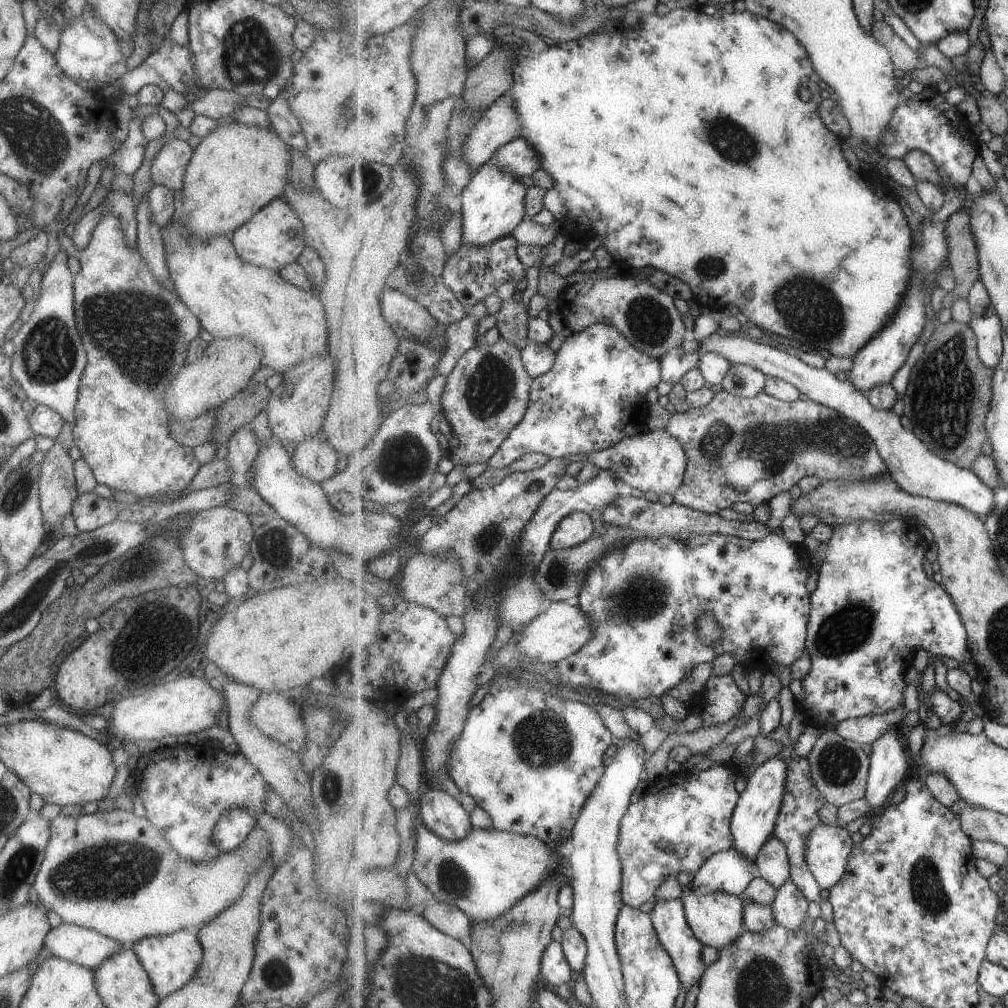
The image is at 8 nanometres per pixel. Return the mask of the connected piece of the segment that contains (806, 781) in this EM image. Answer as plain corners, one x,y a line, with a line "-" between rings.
793,756
789,759
789,781
786,784
786,794
784,804
777,822
775,836
778,837
788,847
791,865
793,868
793,879
802,887
806,896
817,903
820,903
822,918
829,924
835,924
835,906
829,900
822,900
822,887
818,877
814,874
809,860
809,840
813,836
815,829
823,824
821,810
829,803
826,795
817,785
814,778
813,766
809,758

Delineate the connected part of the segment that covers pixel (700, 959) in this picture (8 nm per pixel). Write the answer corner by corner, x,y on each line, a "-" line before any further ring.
663,897
656,898
656,906
651,913
664,946
670,951
674,962
676,962
683,988
686,993
690,992
696,984
700,984
709,967
706,966
704,956
702,956
705,944
698,938
690,924
684,899
666,901

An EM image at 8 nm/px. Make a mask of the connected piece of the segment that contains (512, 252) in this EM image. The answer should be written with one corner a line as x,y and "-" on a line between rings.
514,236
500,238
486,246
462,245
450,258
443,274
444,284
455,292
465,307
473,307
492,296
502,284
514,280
519,286
524,284
527,266
519,255
521,242

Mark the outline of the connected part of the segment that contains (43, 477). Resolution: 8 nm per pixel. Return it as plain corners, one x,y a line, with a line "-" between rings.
56,439
53,446
45,452
45,458
39,467
39,496
43,518
53,534
56,534
56,528
71,512
73,502
79,495
72,458

